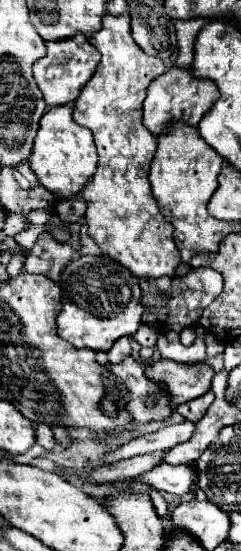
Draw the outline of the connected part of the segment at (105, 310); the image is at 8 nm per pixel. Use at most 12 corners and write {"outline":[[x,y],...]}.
{"outline":[[78,256],[58,280],[58,334],[108,352],[142,322],[138,278]]}

